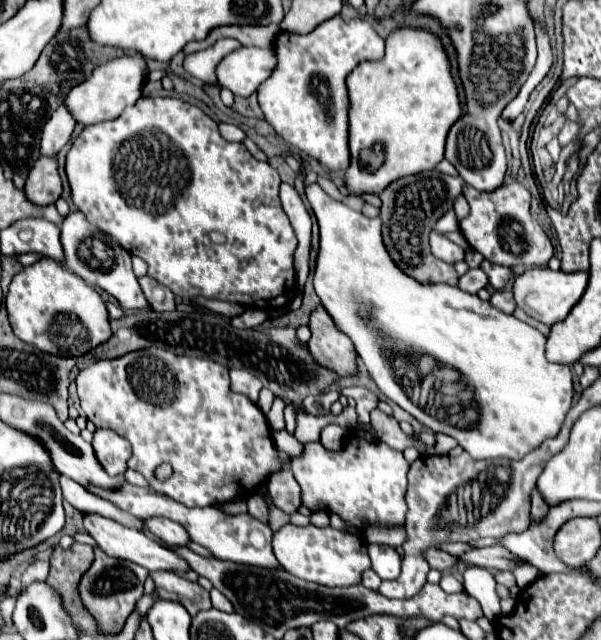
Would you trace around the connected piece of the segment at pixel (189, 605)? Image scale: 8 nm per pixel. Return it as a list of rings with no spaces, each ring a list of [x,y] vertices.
[[[155,571],[149,575],[159,599],[181,603],[189,615],[197,615],[199,611],[211,607],[209,591],[205,591],[199,583],[193,583],[173,571]]]

